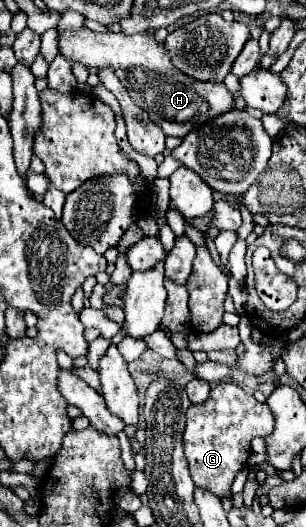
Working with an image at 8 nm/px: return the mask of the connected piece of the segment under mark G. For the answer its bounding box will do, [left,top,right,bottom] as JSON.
[183,382,273,498]

